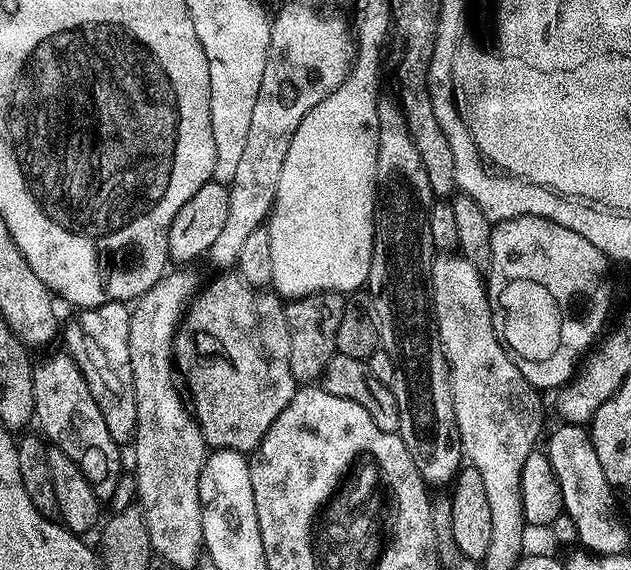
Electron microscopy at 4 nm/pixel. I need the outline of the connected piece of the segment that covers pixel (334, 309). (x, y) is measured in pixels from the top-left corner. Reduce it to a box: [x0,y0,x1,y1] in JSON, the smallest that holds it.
[284,292,345,386]

